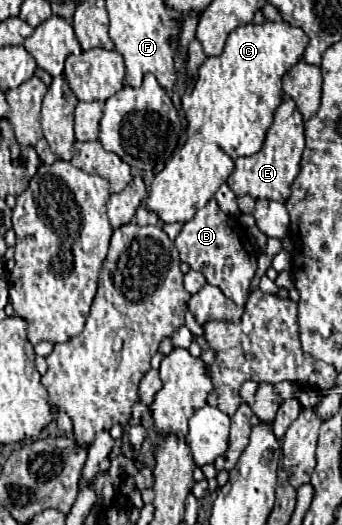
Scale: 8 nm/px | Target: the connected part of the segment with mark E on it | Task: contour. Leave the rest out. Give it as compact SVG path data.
M284 99L274 113L274 121L266 133L266 141L256 155L242 157L234 161L234 171L228 177L228 187L236 195L252 195L254 199L274 199L286 201L290 197L290 185L300 171L300 155L304 151L304 121L296 103Z

